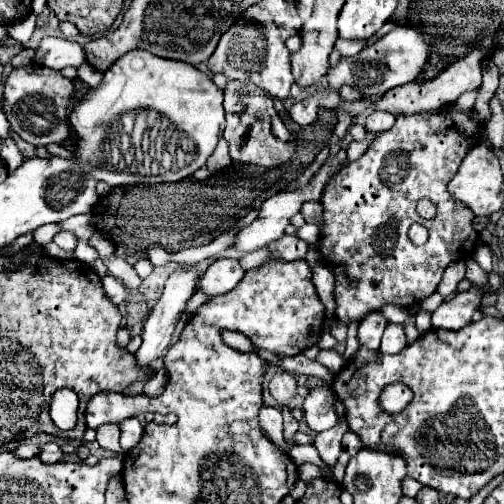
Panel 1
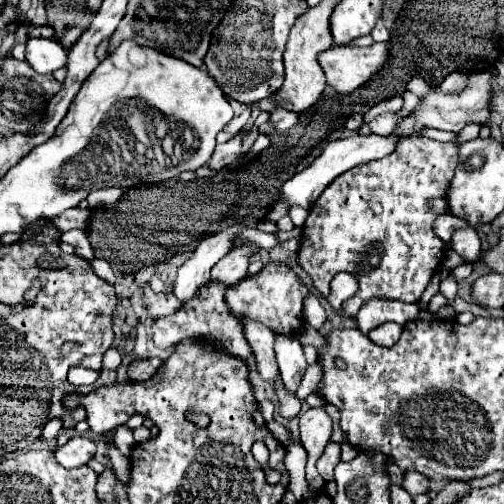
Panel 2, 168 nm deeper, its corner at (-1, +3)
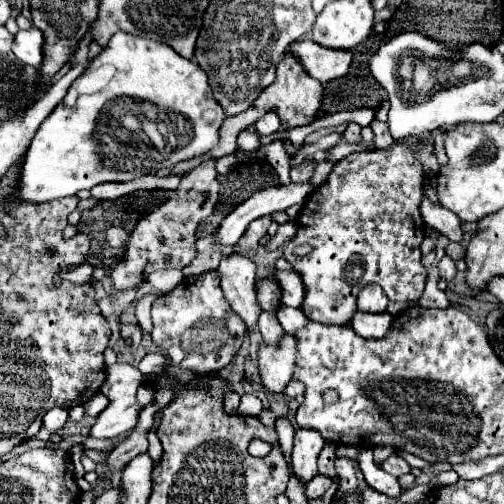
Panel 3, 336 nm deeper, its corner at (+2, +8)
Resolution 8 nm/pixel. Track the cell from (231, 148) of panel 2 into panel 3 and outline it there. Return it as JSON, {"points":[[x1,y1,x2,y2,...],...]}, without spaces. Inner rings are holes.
{"points":[[214,158,202,160,192,172,184,176,180,186,172,192,170,200,164,202,162,206,150,210,134,232,130,234,124,262,112,266,110,276,114,280,114,286,118,290,126,290,130,286,140,286,150,272,156,270,166,270,166,268,178,268,182,270,188,266,196,254,196,228,200,226,202,220,206,220,216,204,218,204,218,180,214,176]]}

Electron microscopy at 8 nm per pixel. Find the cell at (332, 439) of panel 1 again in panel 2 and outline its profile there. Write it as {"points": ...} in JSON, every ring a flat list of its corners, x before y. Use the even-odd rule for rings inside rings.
{"points":[[329,443,325,447,325,453,321,455,321,459,317,461,317,469,319,469,319,475,323,477,325,483,333,481,333,469,335,465,341,461,341,449,337,443]]}

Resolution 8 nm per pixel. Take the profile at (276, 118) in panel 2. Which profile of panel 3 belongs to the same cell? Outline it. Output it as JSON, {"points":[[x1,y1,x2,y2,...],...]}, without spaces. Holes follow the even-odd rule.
{"points":[[266,112,266,114,256,122,256,130,258,130,258,134,262,134,262,136,274,134,274,132,278,132,280,128,282,128,282,124,280,124,280,118,278,118,276,112]]}

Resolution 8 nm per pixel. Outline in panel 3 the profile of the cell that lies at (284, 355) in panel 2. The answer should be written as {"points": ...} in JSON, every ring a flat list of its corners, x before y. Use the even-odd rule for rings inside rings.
{"points":[[262,312,258,320,258,328,266,344,280,344,284,338,284,328,280,326,276,312]]}

